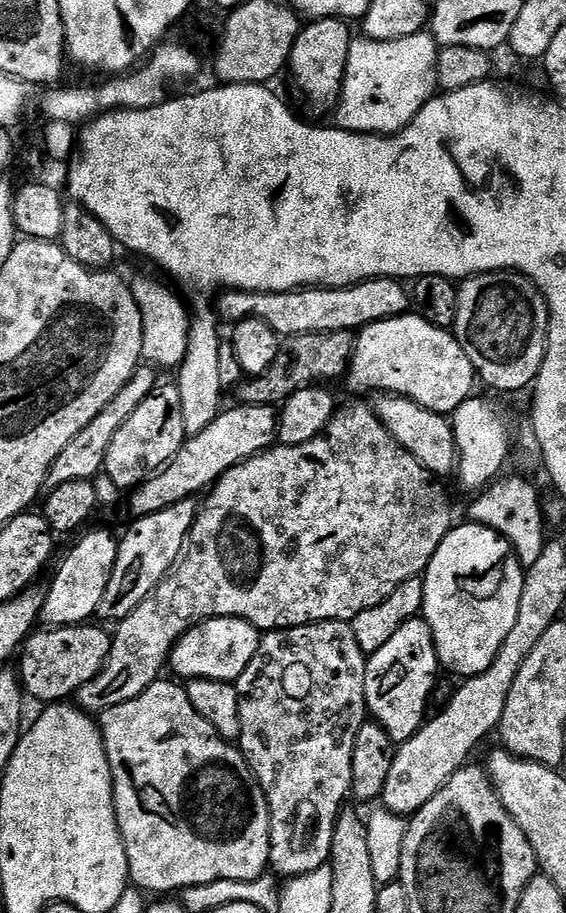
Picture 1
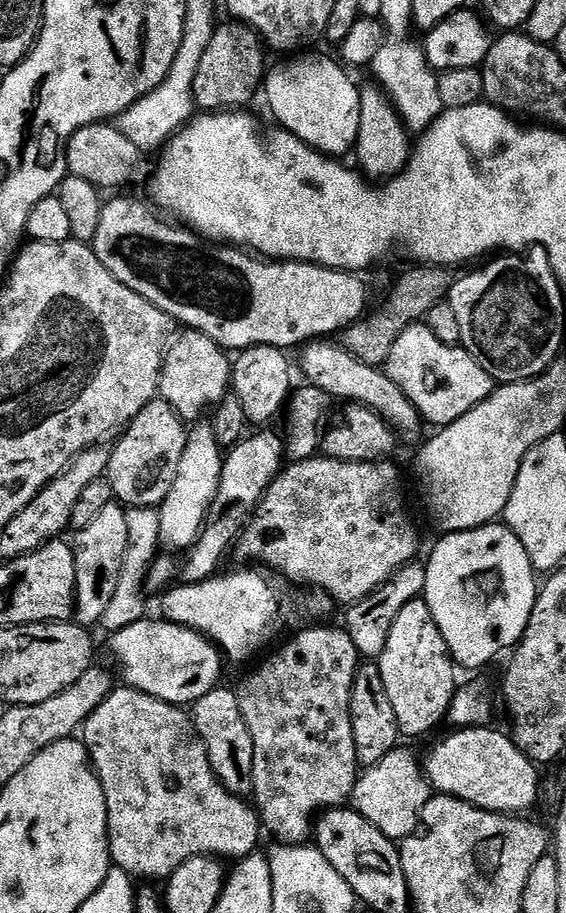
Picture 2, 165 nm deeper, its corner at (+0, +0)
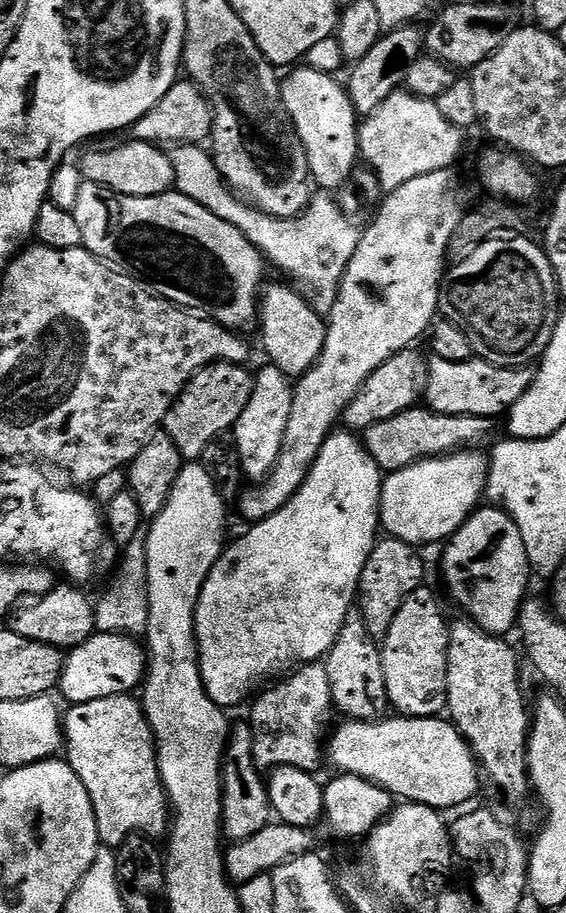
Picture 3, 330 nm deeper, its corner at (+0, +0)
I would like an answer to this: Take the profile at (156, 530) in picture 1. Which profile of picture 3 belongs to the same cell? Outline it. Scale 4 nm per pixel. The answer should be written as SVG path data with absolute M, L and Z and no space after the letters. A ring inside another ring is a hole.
M455 167L451 168L443 168L442 170L434 170L434 174L422 174L418 178L413 178L412 181L406 182L403 184L403 186L398 186L398 190L394 190L393 192L387 193L379 201L378 208L380 210L377 212L376 217L372 220L372 225L369 226L369 228L365 227L361 234L361 240L358 242L357 246L357 252L354 254L353 258L350 259L349 265L346 266L344 277L340 280L340 288L337 290L337 294L335 299L331 301L330 306L332 306L332 313L327 313L326 316L326 327L328 330L328 333L326 334L326 342L324 343L324 349L322 350L322 354L317 358L316 363L313 364L311 370L309 370L308 373L306 373L305 376L299 377L295 381L294 387L292 389L292 405L290 406L290 422L286 422L286 434L284 435L284 445L282 446L282 450L280 451L280 457L278 458L278 462L275 464L274 467L272 467L272 473L268 477L264 479L264 481L259 486L252 486L247 489L241 495L239 501L238 501L238 507L240 507L240 512L242 515L245 516L246 519L248 519L248 522L255 522L257 520L265 520L266 518L270 518L270 514L274 514L278 510L282 510L282 506L286 506L286 502L290 502L290 498L294 498L294 494L298 489L302 486L302 482L306 482L306 478L310 474L310 470L314 466L314 462L318 459L321 459L322 453L320 451L325 451L326 445L329 443L330 437L334 431L334 429L341 423L344 411L346 410L346 406L350 406L350 402L354 398L354 394L358 394L358 390L362 386L362 382L366 382L366 378L370 378L370 374L374 374L374 370L378 370L378 366L382 366L382 362L386 362L390 358L394 358L398 355L399 352L406 352L409 351L413 347L412 344L415 342L416 339L419 338L420 335L427 333L429 329L431 329L434 321L437 319L438 316L438 309L440 308L440 286L442 283L442 277L445 275L446 272L446 257L448 255L448 247L450 246L450 238L454 238L454 230L458 230L458 226L462 222L462 218L466 214L466 207L464 208L464 192L462 189L460 189L460 180L458 177L456 177L456 171L457 169Z

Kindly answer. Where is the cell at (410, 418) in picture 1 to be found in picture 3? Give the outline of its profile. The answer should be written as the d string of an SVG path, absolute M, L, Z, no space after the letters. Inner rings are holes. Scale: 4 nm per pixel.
M270 284L263 289L258 301L258 325L264 352L272 359L269 360L271 367L282 370L282 374L289 378L305 376L324 349L328 333L325 317L319 316L295 287L292 289L284 284Z

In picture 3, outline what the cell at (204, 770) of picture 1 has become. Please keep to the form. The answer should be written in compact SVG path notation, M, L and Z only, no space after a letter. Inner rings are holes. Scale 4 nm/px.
M135 695L111 696L110 698L98 698L94 702L85 704L73 704L63 713L62 716L62 744L68 753L66 759L69 766L82 778L82 786L86 786L86 794L90 794L90 802L94 806L94 818L98 822L98 834L101 845L108 850L116 850L124 843L128 836L141 835L149 838L159 838L169 831L170 828L170 805L168 796L164 793L164 784L160 780L160 771L156 765L156 742L152 738L152 728L148 724L148 719L144 716L144 705Z

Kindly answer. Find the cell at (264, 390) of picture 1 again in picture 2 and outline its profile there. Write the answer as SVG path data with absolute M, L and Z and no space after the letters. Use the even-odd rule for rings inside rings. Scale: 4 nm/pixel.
M421 264L408 266L396 280L396 285L384 300L384 305L371 314L365 315L355 324L345 328L342 333L344 351L354 354L366 366L383 369L390 358L390 350L394 350L394 342L398 342L398 334L410 326L427 321L430 310L434 306L445 303L450 291L449 269L438 264Z

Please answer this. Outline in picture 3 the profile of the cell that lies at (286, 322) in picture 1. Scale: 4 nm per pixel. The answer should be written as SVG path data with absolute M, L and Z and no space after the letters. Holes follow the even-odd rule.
M84 182L81 190L78 191L77 205L71 211L72 217L78 222L78 230L82 230L82 245L92 252L99 260L105 264L144 281L152 291L157 292L162 298L174 302L179 308L187 308L201 316L207 316L209 320L214 320L224 328L233 330L244 330L248 323L255 321L258 316L258 301L262 295L262 285L264 280L264 266L266 259L259 249L255 248L237 228L233 227L230 222L222 222L222 218L210 214L204 206L198 206L194 198L186 198L178 191L163 192L157 196L123 196L109 188L103 188L97 184Z

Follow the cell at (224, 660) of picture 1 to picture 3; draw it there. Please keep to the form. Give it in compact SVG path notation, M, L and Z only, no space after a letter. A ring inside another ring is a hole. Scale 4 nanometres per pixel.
M96 632L65 655L58 692L68 699L69 705L85 704L98 698L135 693L145 679L146 648L139 639L118 633Z

